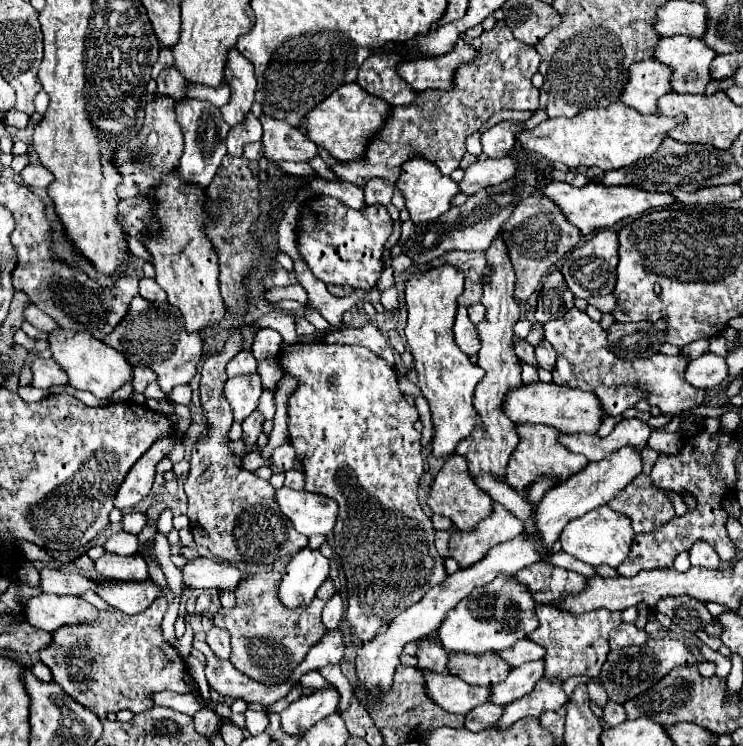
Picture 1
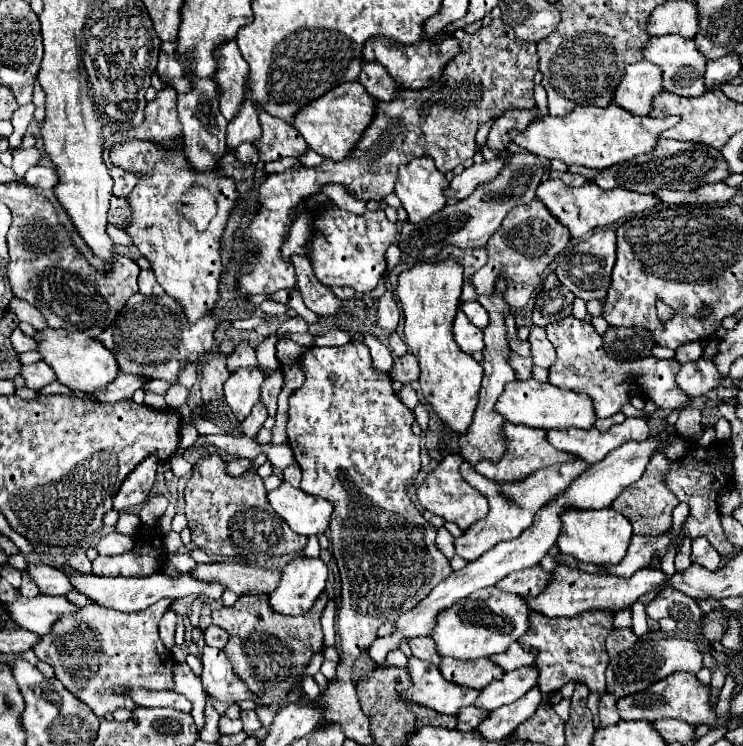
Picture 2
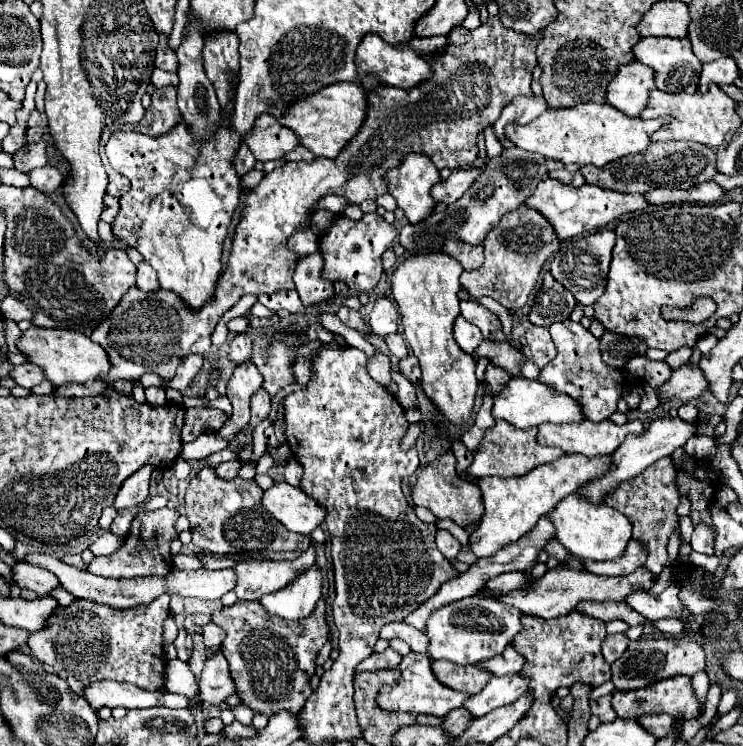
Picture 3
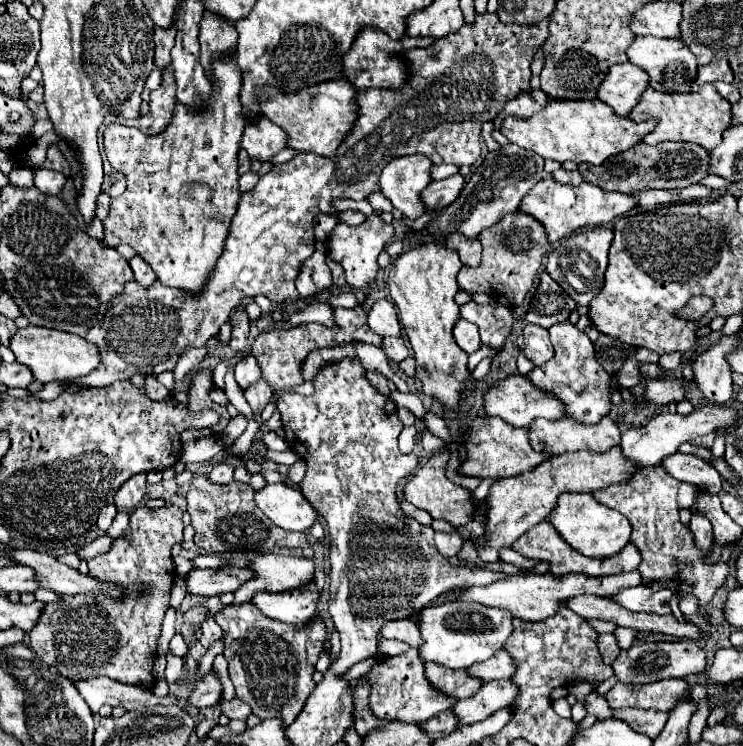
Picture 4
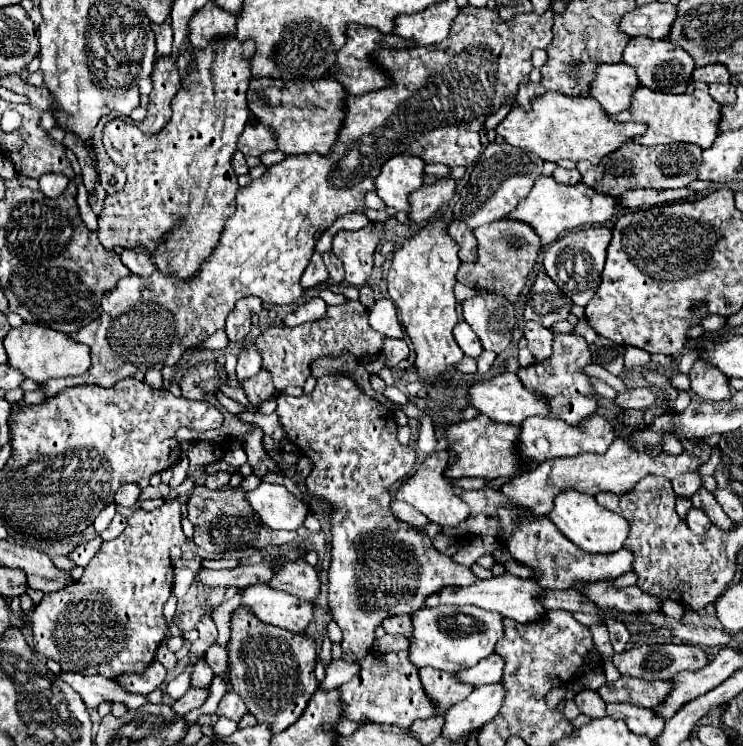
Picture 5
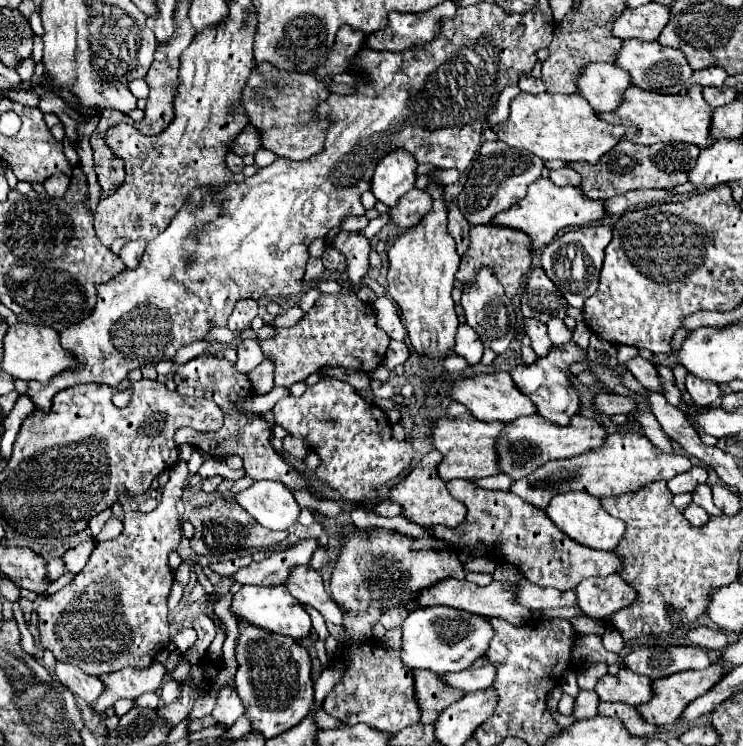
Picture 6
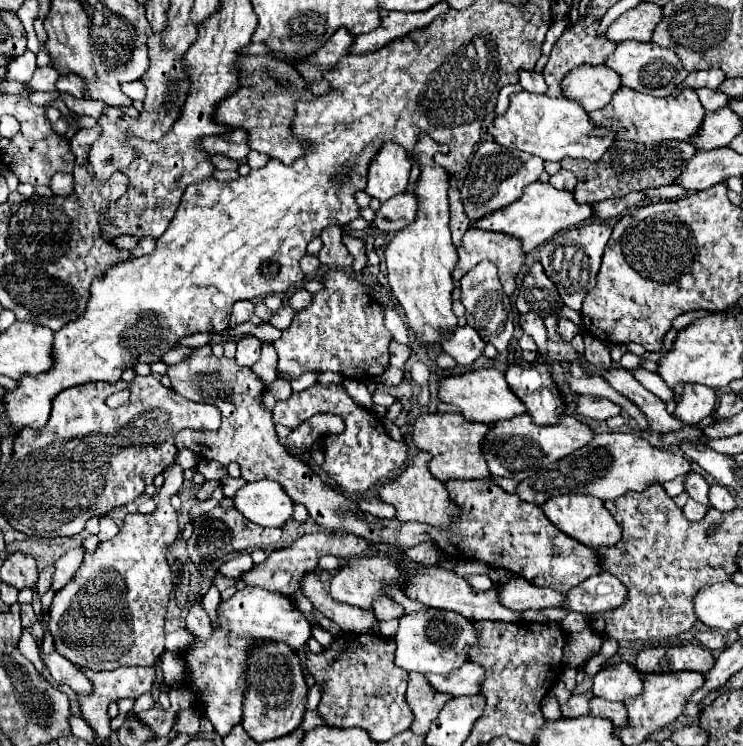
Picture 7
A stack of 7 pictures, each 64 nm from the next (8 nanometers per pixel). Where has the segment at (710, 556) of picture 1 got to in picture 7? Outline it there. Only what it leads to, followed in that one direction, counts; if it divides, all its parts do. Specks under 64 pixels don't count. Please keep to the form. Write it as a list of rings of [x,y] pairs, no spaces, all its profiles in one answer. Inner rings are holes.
[[[688,500],[682,510],[684,510],[684,514],[686,514],[686,518],[688,518],[690,522],[700,522],[700,520],[706,516],[706,512],[708,512],[708,508],[704,508],[702,504],[698,504],[698,502],[694,502],[694,500]]]

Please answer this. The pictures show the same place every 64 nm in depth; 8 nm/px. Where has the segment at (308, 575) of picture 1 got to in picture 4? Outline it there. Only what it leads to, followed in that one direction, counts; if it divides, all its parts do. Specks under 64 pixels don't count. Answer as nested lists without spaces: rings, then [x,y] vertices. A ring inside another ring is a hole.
[[[314,582],[308,592],[258,592],[252,602],[268,618],[276,618],[288,624],[302,624],[314,616],[318,598],[320,594]]]

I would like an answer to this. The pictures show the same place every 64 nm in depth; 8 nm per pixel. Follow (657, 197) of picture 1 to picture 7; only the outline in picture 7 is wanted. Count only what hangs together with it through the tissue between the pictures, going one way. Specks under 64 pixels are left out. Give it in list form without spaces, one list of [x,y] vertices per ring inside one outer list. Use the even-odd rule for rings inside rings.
[[[534,182],[528,188],[524,188],[524,196],[520,200],[516,200],[508,208],[500,208],[498,212],[492,212],[492,216],[486,216],[472,226],[516,236],[522,240],[524,252],[532,252],[536,246],[544,244],[546,240],[552,240],[556,232],[572,226],[580,226],[592,218],[594,218],[592,204],[576,204],[574,192],[558,190],[550,182]]]

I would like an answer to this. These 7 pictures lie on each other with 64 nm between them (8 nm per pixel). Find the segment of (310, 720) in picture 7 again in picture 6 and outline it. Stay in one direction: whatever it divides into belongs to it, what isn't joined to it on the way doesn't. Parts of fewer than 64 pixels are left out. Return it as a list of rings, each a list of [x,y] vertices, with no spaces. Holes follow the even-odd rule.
[[[320,710],[320,712],[318,712],[318,718],[316,718],[316,724],[321,729],[334,729],[338,725],[343,725],[344,722],[340,722],[338,718],[334,718],[334,716],[326,714],[324,710]]]

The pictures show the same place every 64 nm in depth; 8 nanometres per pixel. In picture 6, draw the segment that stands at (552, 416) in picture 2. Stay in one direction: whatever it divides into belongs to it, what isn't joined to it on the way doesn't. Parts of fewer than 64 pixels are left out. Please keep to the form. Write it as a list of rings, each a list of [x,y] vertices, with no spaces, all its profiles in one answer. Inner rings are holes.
[[[508,372],[480,374],[480,376],[458,380],[454,386],[452,398],[456,402],[468,406],[472,416],[476,416],[478,420],[500,420],[500,422],[508,424],[520,416],[536,414],[536,404],[532,404],[532,400],[528,400],[528,396],[522,396],[522,392],[516,388],[512,376]]]

